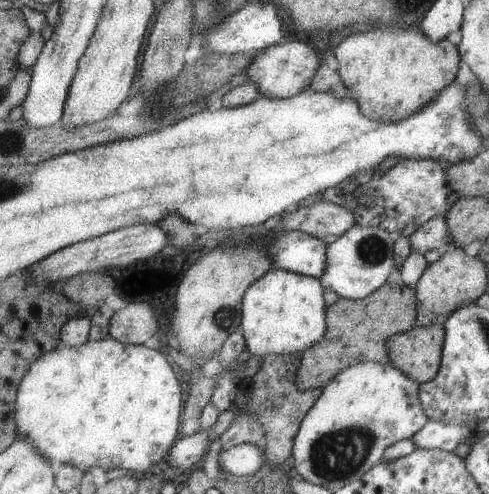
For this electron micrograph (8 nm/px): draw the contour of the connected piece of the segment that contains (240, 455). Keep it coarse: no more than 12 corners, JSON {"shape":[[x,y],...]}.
{"shape":[[249,443],[223,449],[219,466],[252,475],[265,464],[264,449]]}

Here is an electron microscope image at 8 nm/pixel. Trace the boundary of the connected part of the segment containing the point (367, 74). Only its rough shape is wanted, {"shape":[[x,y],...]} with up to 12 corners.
{"shape":[[421,28],[335,48],[362,113],[412,117],[455,83],[462,54]]}

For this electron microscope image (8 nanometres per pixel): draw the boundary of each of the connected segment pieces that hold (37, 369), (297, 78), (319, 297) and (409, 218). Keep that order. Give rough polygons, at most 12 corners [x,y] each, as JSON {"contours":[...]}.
{"contours":[[[60,345],[17,440],[58,467],[155,471],[180,436],[166,349]],[[312,43],[256,54],[249,80],[266,97],[309,88],[321,62]],[[269,269],[247,289],[248,350],[298,353],[327,332],[320,278]],[[403,159],[324,190],[361,227],[410,237],[449,212],[433,159]]]}

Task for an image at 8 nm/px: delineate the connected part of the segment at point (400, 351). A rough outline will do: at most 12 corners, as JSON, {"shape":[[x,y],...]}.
{"shape":[[443,325],[389,337],[391,364],[421,384],[442,365]]}

